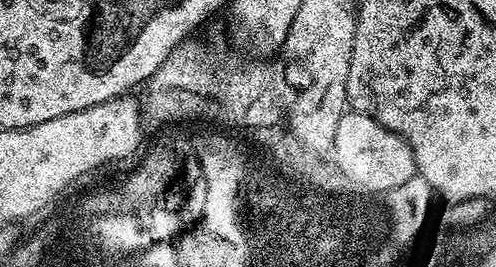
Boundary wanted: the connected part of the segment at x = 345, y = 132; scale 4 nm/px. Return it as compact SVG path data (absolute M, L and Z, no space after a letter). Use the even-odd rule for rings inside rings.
M348 111L344 113L341 123L337 123L335 138L329 150L330 156L335 156L335 165L343 172L344 182L356 185L367 193L377 195L388 194L393 188L404 188L409 186L411 176L416 176L415 156L406 141L397 136L389 135L389 130L381 127L377 119L373 119L364 113ZM391 139L393 151L397 153L383 153L383 141Z

